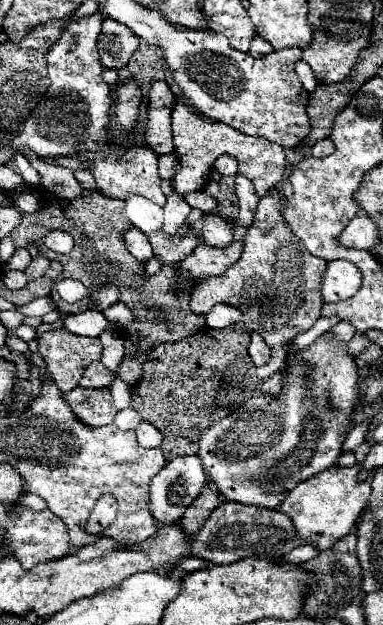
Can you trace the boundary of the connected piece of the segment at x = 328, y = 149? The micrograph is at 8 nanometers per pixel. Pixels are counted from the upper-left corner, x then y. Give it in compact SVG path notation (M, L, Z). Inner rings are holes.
M324 138L324 140L318 140L318 142L312 146L312 156L314 156L314 158L326 158L326 156L330 156L334 150L336 150L336 148L334 148L332 140L330 140L330 138Z

